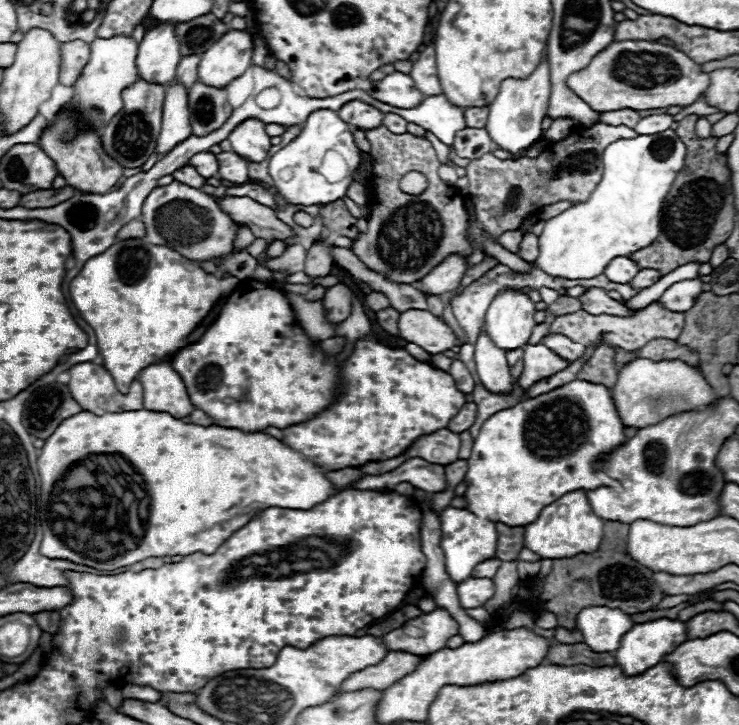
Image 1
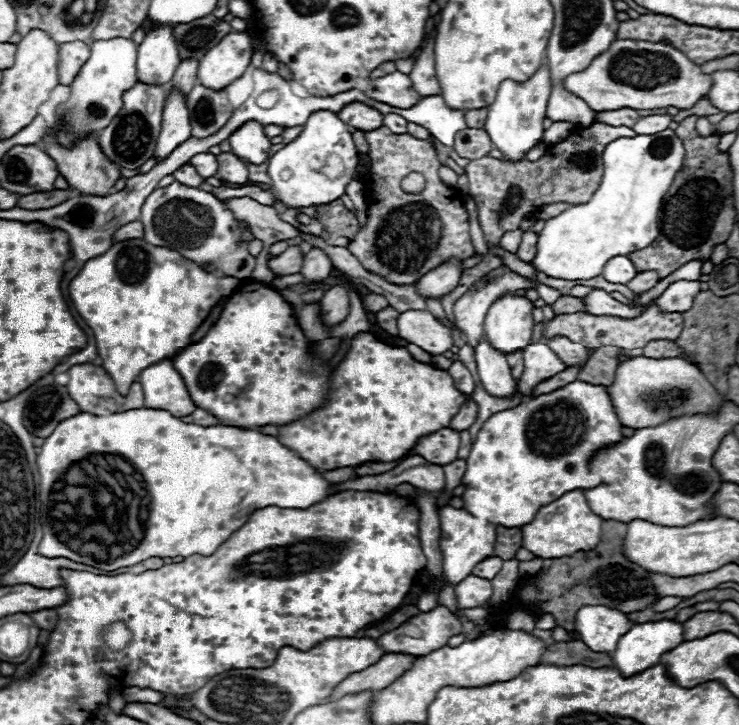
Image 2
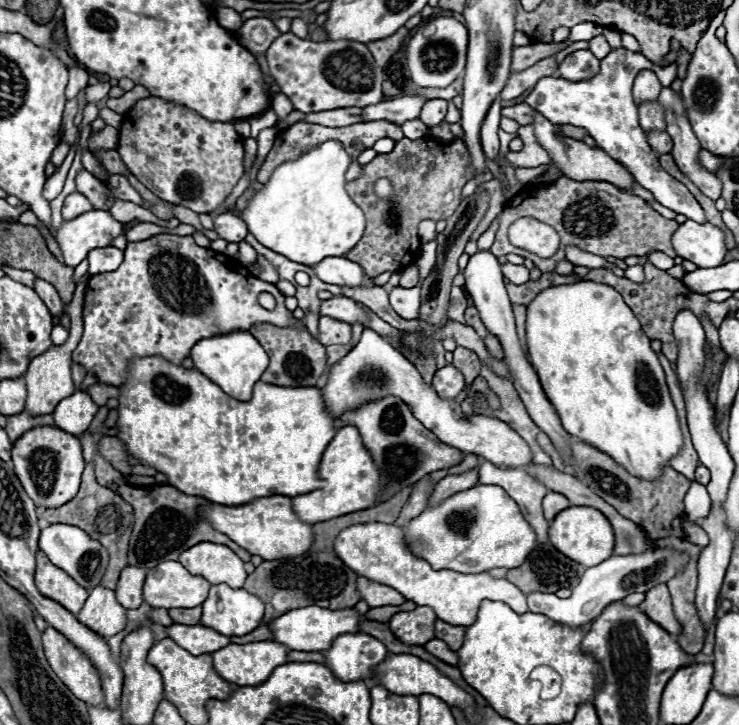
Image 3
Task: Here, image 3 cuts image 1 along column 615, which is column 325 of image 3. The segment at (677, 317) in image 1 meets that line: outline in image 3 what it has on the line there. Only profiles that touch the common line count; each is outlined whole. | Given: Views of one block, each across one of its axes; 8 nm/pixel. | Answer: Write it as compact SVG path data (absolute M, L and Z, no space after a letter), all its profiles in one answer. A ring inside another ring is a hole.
M320 316L320 328L318 328L318 340L324 346L330 344L338 344L338 346L346 346L352 342L352 328L344 322L332 320L328 316Z

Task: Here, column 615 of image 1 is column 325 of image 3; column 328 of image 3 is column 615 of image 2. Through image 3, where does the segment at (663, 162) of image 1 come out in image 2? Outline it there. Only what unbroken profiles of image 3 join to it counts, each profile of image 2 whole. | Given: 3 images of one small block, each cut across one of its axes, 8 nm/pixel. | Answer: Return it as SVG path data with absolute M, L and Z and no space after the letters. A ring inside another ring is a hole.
M666 128L664 132L656 132L656 134L636 134L634 138L618 138L614 140L612 144L608 144L608 148L604 150L602 154L602 164L604 164L604 180L600 182L600 188L592 194L592 198L586 202L586 204L576 204L576 206L570 206L568 210L564 210L562 214L558 214L556 218L550 218L546 220L544 224L544 230L538 234L538 242L536 242L536 256L534 260L530 262L536 270L544 272L546 276L552 276L552 278L562 278L562 280L590 280L590 278L596 278L600 276L604 264L614 258L614 256L628 256L630 252L636 252L636 250L642 250L646 246L650 246L656 236L658 236L658 210L660 210L660 202L666 194L666 190L670 188L676 172L682 168L682 162L684 162L684 144L682 140L676 136L676 132L672 128Z

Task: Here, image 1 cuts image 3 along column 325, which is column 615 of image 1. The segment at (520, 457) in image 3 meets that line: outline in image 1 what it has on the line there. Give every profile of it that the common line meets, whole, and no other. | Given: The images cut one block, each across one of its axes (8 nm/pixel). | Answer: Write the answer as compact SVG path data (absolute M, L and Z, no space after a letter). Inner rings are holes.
M636 360L626 364L618 374L618 384L612 390L618 414L626 426L644 428L650 424L658 424L660 420L684 412L704 408L706 404L718 400L710 384L698 374L694 368L680 360L670 362L652 362L652 360Z

